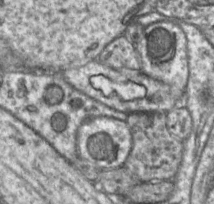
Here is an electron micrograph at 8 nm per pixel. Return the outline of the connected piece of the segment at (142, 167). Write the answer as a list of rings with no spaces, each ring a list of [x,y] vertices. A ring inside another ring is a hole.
[[[134,112],[125,121],[131,132],[132,147],[122,167],[141,182],[172,180],[182,161],[183,142],[168,131],[166,112]]]

